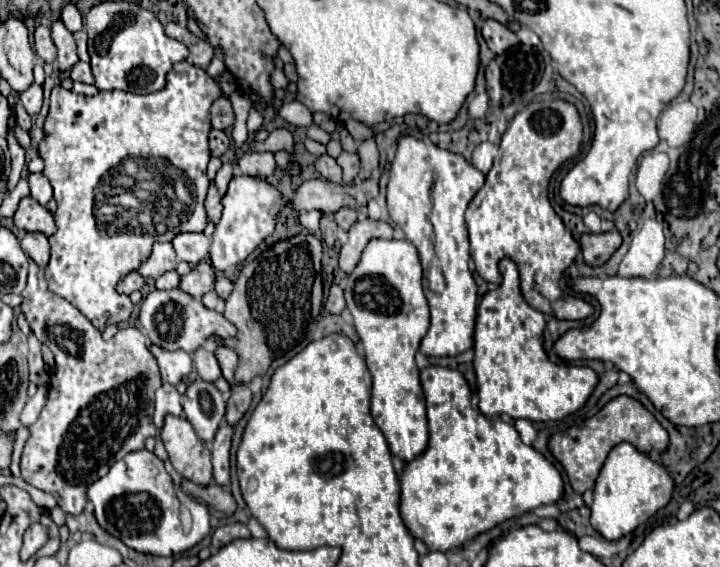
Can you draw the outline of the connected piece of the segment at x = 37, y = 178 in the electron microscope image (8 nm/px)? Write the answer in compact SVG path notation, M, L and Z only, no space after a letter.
M30 174L28 176L30 182L30 196L40 202L42 206L46 206L46 202L52 198L52 186L48 184L44 174Z

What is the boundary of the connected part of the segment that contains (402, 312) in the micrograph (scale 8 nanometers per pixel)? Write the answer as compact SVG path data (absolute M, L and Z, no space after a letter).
M370 240L360 264L346 278L344 296L374 380L372 418L386 436L392 454L410 462L428 446L426 400L414 356L430 328L430 308L422 290L422 264L414 244L408 240Z

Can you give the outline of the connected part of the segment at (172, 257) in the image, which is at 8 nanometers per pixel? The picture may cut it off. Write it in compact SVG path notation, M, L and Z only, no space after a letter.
M156 242L154 244L154 250L152 250L152 256L138 268L138 272L144 276L144 278L160 278L162 274L170 272L170 270L176 270L178 266L178 260L176 260L176 252L172 248L170 242Z

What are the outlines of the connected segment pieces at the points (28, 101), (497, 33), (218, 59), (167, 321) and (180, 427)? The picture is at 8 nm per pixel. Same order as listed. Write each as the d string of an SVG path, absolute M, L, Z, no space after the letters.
M32 84L28 90L20 92L20 102L30 116L38 114L42 108L42 88L38 84Z
M486 20L484 26L482 26L482 36L488 44L488 48L494 52L494 54L502 54L506 52L508 48L516 46L518 44L518 36L514 32L510 32L504 24L496 22L496 20Z
M216 50L216 54L214 54L214 60L212 60L212 64L208 66L208 76L210 78L214 78L214 80L218 80L222 74L224 74L224 56L222 56L222 52L220 50Z
M180 288L166 290L166 292L160 292L160 290L150 292L148 298L142 300L140 324L146 330L146 336L150 338L150 342L168 352L184 350L188 354L194 354L200 346L206 344L210 336L222 336L222 338L236 336L236 326L232 322L228 322L222 314L204 308L200 300L188 296Z
M166 416L166 424L162 428L162 442L178 474L198 486L208 486L212 482L210 444L204 444L196 436L188 420Z

